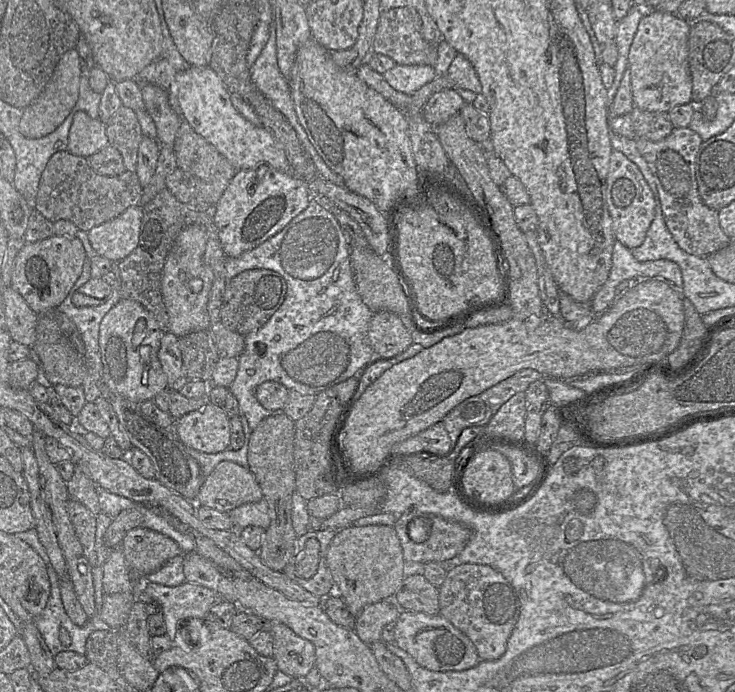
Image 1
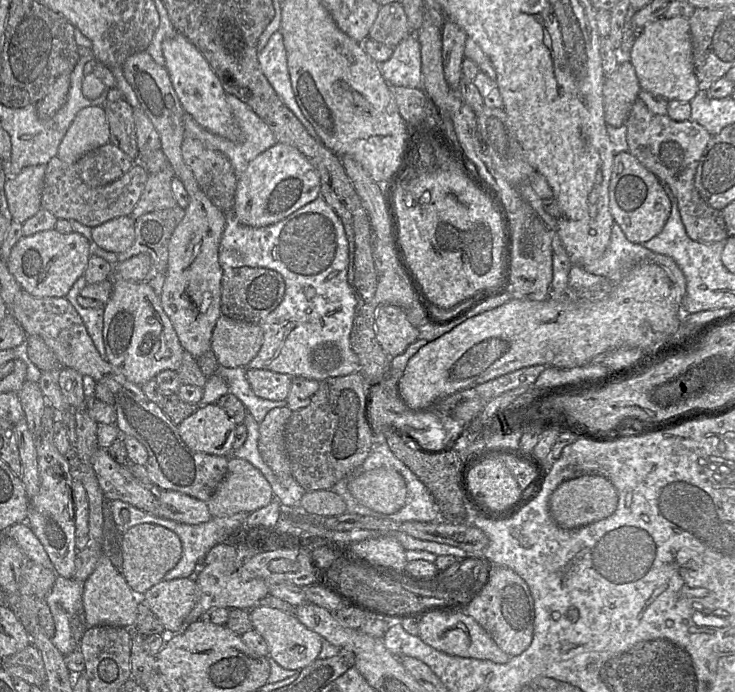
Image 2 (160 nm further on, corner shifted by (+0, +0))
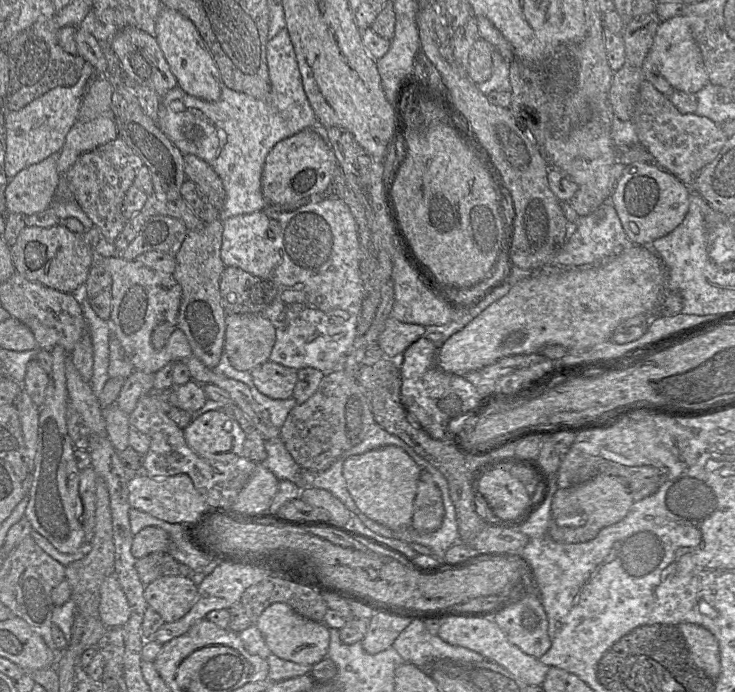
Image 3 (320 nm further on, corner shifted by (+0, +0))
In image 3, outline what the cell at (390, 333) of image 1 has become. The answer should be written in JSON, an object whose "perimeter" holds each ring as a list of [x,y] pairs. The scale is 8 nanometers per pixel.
{"perimeter":[[[390,316],[379,335],[378,345],[387,357],[398,360],[411,344],[423,337],[424,333],[425,326],[404,323]]]}

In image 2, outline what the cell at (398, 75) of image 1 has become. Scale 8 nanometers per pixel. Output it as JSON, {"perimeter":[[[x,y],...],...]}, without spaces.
{"perimeter":[[[411,32],[393,48],[392,56],[379,64],[389,85],[422,88],[421,50],[416,32]]]}

